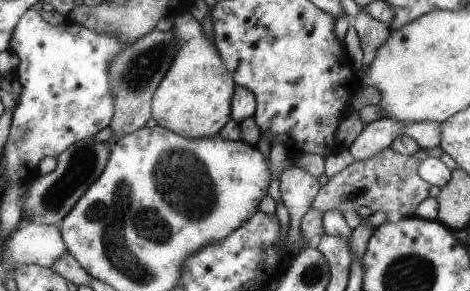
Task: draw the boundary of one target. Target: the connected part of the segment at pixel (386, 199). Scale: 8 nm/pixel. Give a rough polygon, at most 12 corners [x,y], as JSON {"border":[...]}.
{"border":[[389,146],[353,160],[309,209],[411,217],[430,185]]}

